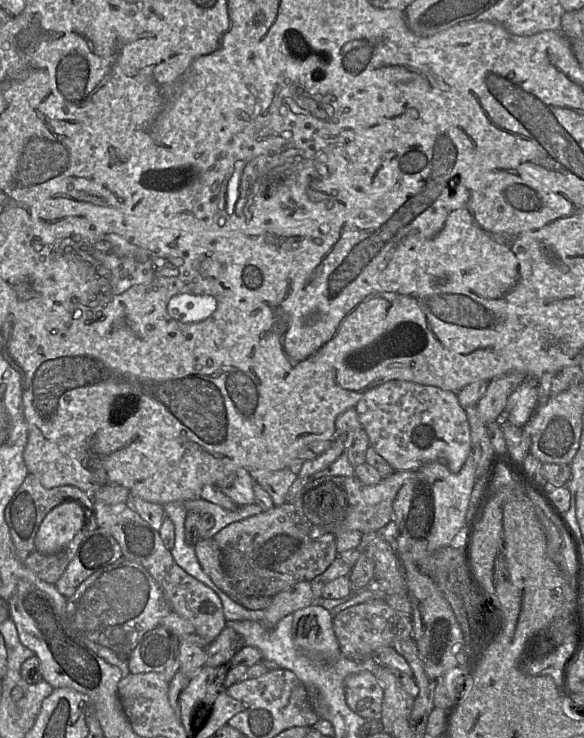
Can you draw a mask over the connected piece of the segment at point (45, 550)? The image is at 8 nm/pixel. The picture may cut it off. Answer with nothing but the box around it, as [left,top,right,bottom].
[35,501,85,555]

